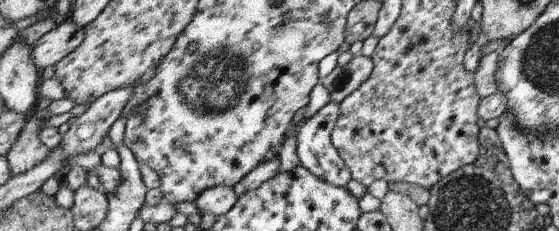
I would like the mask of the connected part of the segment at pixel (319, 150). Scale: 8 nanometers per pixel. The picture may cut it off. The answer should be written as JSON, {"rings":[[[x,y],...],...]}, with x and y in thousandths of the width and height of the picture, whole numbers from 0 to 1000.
{"rings":[[[590,437],[569,476],[558,511],[542,515],[530,597],[530,641],[537,714],[547,723],[547,736],[558,745],[565,771],[574,771],[580,788],[594,788],[597,805],[615,814],[626,788],[628,745],[592,610],[592,571],[597,563],[606,494],[606,446]]]}

